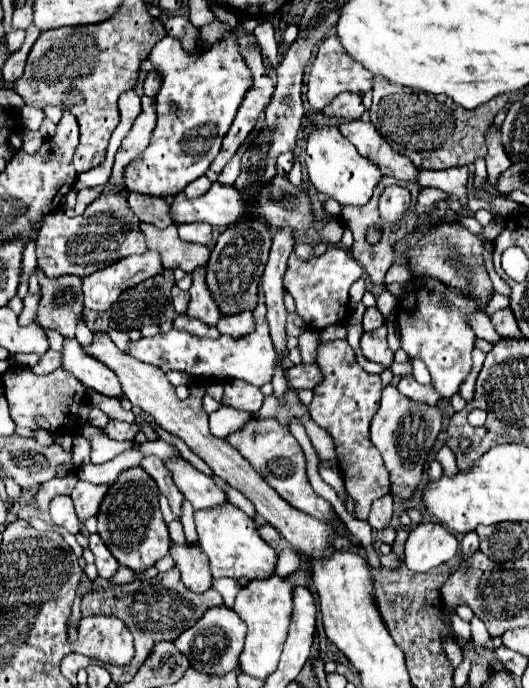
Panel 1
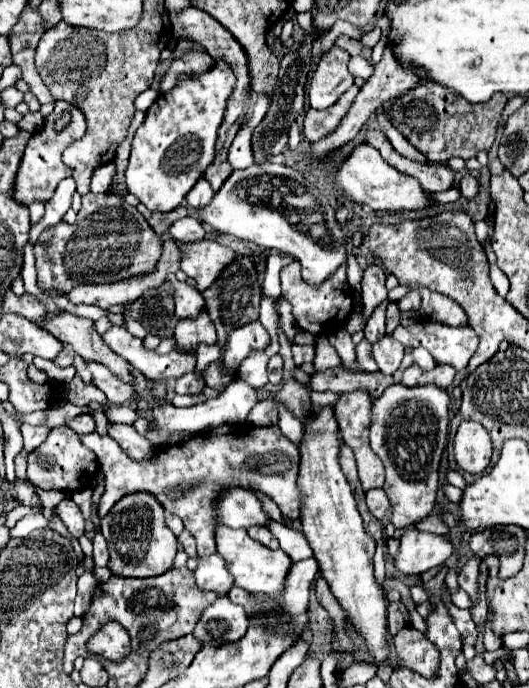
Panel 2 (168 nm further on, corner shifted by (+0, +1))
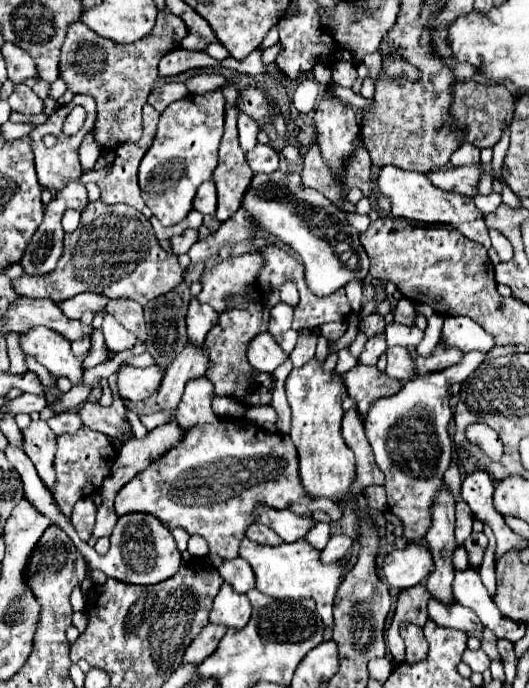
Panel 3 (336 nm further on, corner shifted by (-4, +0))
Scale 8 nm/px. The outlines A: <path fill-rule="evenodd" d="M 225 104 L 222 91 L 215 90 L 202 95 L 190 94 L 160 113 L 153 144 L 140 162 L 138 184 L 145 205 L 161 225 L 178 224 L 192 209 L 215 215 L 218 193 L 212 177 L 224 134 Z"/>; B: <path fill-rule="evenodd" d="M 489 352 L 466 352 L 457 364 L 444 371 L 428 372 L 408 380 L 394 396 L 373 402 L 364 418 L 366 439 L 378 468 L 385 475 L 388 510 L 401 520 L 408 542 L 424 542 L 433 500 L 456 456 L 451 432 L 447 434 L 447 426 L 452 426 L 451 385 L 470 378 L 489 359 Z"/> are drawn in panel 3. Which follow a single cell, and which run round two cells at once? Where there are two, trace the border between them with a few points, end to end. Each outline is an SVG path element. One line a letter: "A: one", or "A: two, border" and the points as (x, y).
A: two, border (211, 181), (206, 180), (196, 190), (192, 200), (193, 208)
B: one

